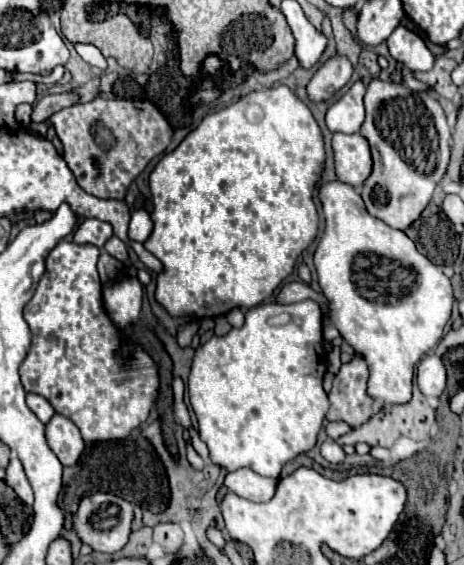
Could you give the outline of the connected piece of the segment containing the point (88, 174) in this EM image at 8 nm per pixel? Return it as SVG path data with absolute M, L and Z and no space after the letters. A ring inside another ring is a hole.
M96 97L88 103L78 103L60 109L58 113L54 113L54 117L50 117L50 121L64 145L62 155L68 167L72 169L78 185L86 193L100 199L124 199L130 189L130 183L136 179L136 171L140 175L156 155L164 153L174 133L170 123L150 101L130 101L130 99ZM94 121L102 121L116 133L118 143L110 151L100 149L92 141L90 125Z

